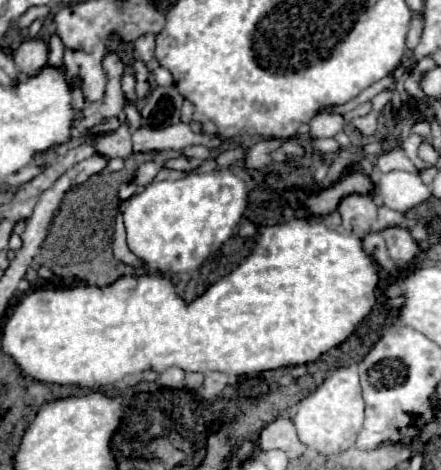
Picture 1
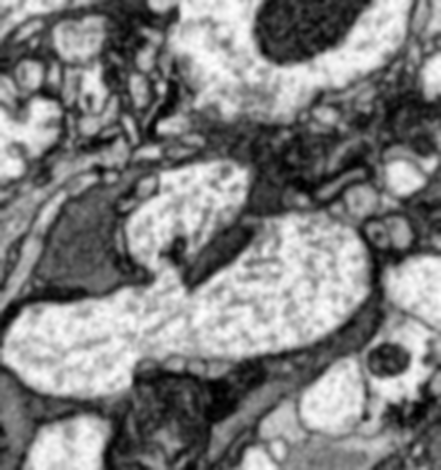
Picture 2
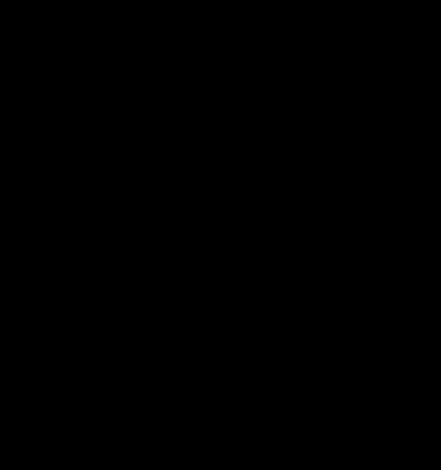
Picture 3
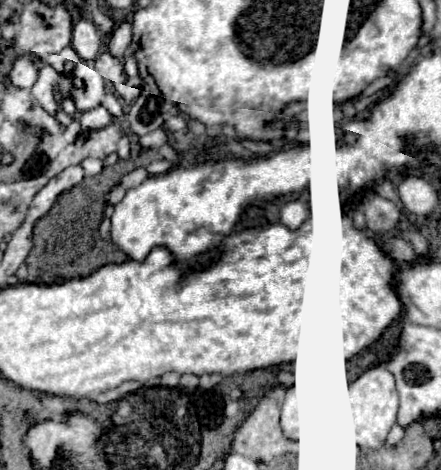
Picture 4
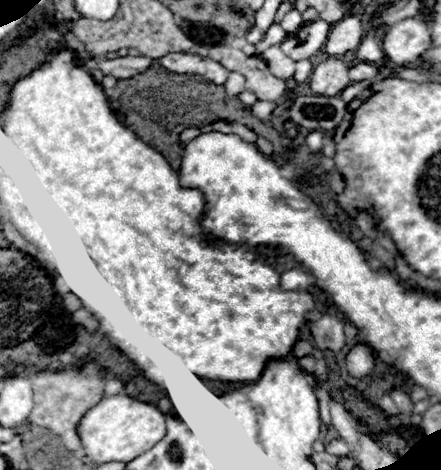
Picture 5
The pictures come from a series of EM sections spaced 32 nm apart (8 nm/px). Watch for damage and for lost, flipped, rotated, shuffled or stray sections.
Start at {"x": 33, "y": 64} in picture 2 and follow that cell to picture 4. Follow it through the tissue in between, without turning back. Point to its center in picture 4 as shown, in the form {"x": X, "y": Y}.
{"x": 23, "y": 74}

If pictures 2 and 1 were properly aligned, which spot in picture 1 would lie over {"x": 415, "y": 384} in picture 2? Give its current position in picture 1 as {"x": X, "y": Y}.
{"x": 413, "y": 396}

